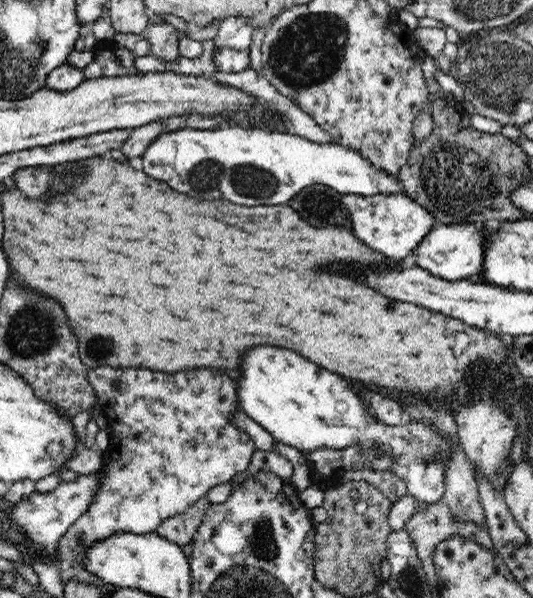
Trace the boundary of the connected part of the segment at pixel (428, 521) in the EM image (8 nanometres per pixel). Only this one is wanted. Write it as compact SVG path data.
M442 502L423 506L406 523L405 530L417 548L418 556L424 561L430 561L436 545L456 534L498 553L485 526L458 521L449 506Z

